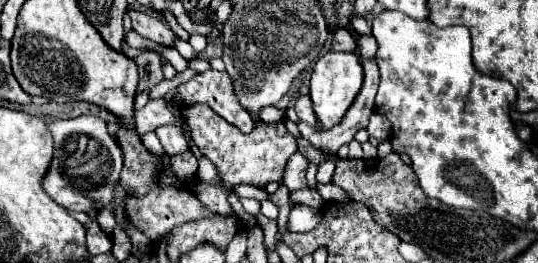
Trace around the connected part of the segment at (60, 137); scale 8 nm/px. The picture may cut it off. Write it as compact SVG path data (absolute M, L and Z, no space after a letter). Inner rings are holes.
M80 115L68 121L48 123L56 141L56 159L52 159L52 173L44 181L44 189L56 203L68 211L98 213L114 197L114 187L120 181L122 151L106 131L106 123L94 115ZM100 203L100 209L94 205Z

